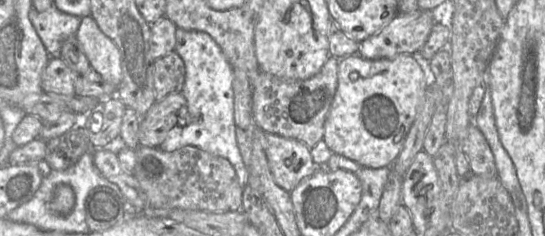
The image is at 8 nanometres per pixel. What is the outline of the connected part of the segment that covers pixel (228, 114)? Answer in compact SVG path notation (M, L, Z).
M177 27L174 51L185 65L185 82L181 93L186 99L189 124L174 126L159 148L174 151L184 146L195 146L212 155L226 158L234 167L240 185L245 187L248 168L243 162L236 138L232 66L217 42L205 32Z

